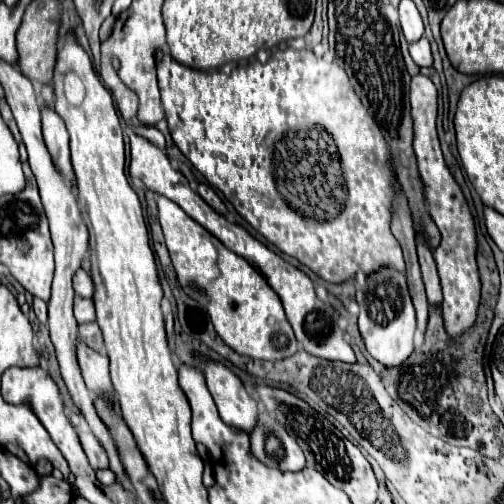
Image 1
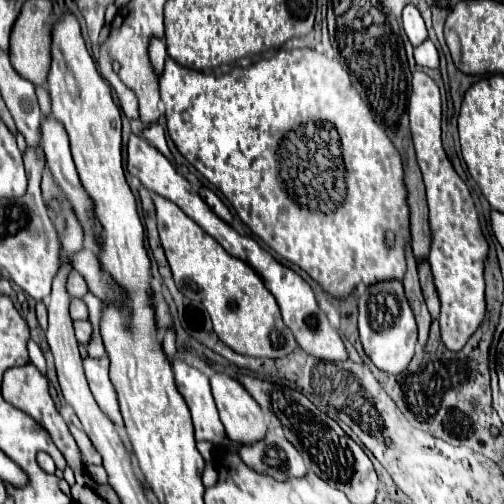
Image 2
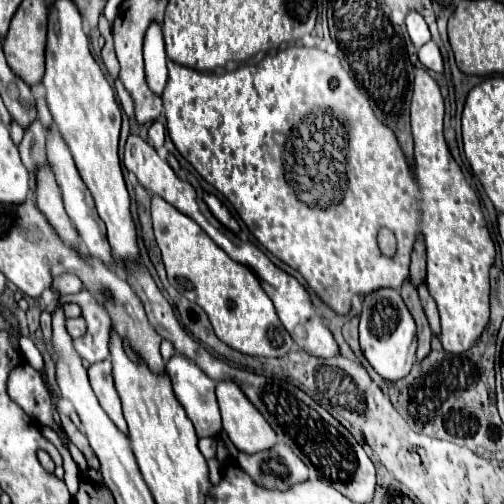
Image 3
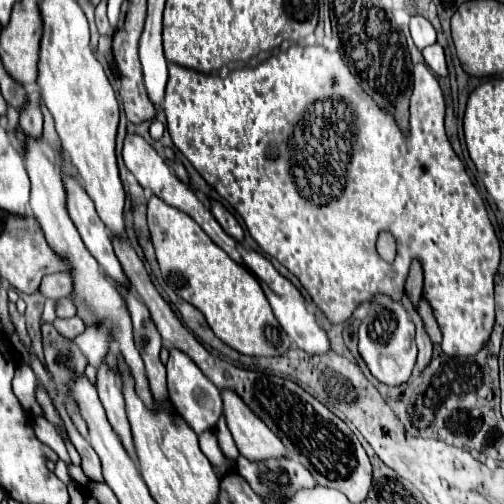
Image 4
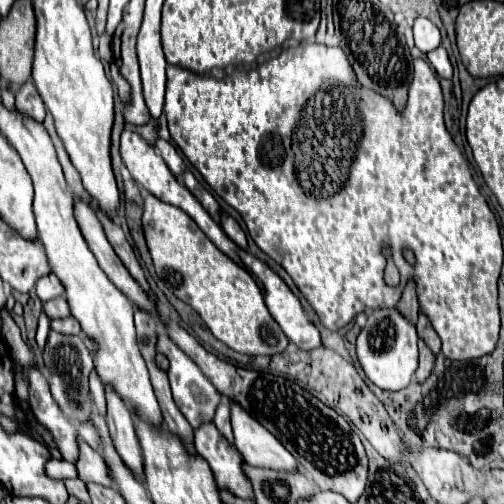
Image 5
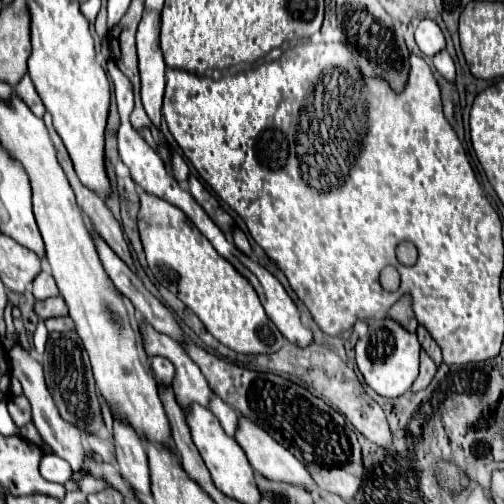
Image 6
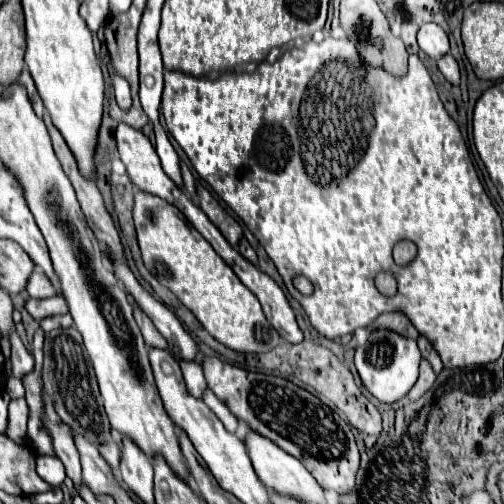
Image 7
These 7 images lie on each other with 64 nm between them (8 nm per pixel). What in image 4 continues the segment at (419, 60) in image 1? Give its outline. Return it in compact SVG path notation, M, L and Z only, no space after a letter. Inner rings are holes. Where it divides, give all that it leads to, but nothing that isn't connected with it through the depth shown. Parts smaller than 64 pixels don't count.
M432 44L428 48L422 50L426 64L438 74L438 76L448 76L448 66L446 66L446 58L444 58L444 50L440 44Z

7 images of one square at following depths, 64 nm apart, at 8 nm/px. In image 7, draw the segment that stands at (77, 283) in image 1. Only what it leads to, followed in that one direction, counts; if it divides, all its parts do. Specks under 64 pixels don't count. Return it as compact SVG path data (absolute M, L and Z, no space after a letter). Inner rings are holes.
M38 268L28 278L26 292L28 292L30 298L50 298L50 296L56 296L56 288L50 284L50 280Z

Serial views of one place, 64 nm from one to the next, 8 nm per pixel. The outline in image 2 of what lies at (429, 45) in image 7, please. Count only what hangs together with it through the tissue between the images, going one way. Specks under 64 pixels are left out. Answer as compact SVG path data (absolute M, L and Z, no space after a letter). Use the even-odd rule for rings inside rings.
M412 4L404 8L404 12L402 12L402 22L404 22L404 30L406 30L410 42L414 44L414 48L420 46L420 44L428 38L428 32L426 32L424 20L422 20L418 8L414 8Z

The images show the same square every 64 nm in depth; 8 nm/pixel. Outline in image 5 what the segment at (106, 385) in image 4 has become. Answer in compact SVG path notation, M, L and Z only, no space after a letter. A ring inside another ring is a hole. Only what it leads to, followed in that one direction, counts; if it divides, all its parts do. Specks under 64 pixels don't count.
M110 388L106 390L106 400L108 400L108 428L112 436L114 448L120 452L120 458L128 468L132 468L132 474L138 476L140 482L144 482L144 458L142 458L142 448L136 436L136 428L132 422L132 414L122 402L118 394L114 394Z

